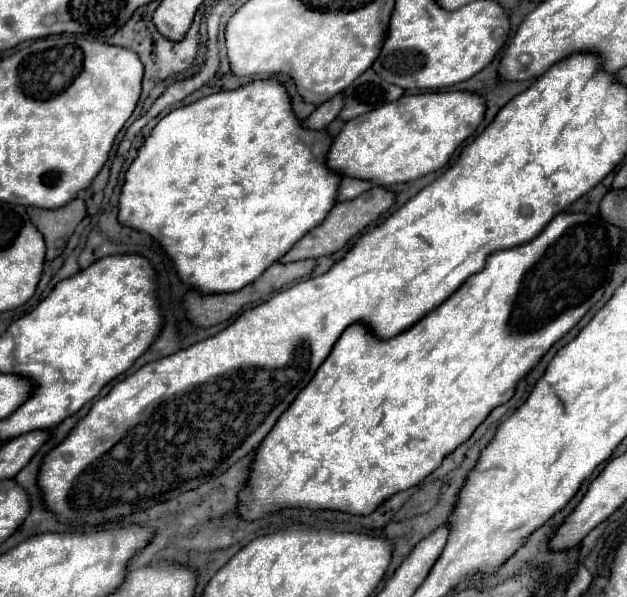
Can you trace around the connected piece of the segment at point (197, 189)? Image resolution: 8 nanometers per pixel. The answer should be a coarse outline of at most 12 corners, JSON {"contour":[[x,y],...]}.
{"contour":[[276,78],[172,110],[118,220],[236,292],[338,202]]}

